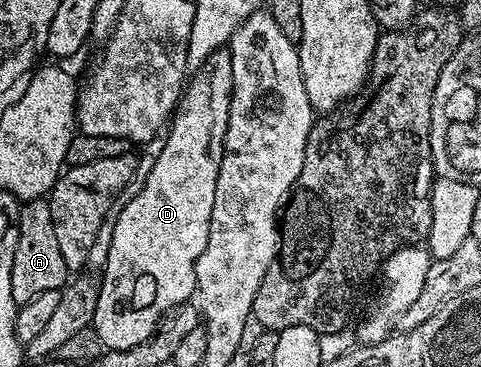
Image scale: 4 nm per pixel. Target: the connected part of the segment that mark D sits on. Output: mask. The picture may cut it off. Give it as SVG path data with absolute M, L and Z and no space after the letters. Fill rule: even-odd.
M225 47L214 51L214 55L210 55L210 59L206 59L206 63L198 66L187 78L166 129L165 146L159 152L153 170L146 176L138 195L122 208L113 225L108 261L102 268L104 283L102 279L91 323L105 349L138 347L138 343L156 332L160 318L170 311L170 307L185 304L191 298L188 296L196 293L196 260L198 255L202 255L210 235L210 211L214 211L214 187L222 167L233 87L232 51Z

